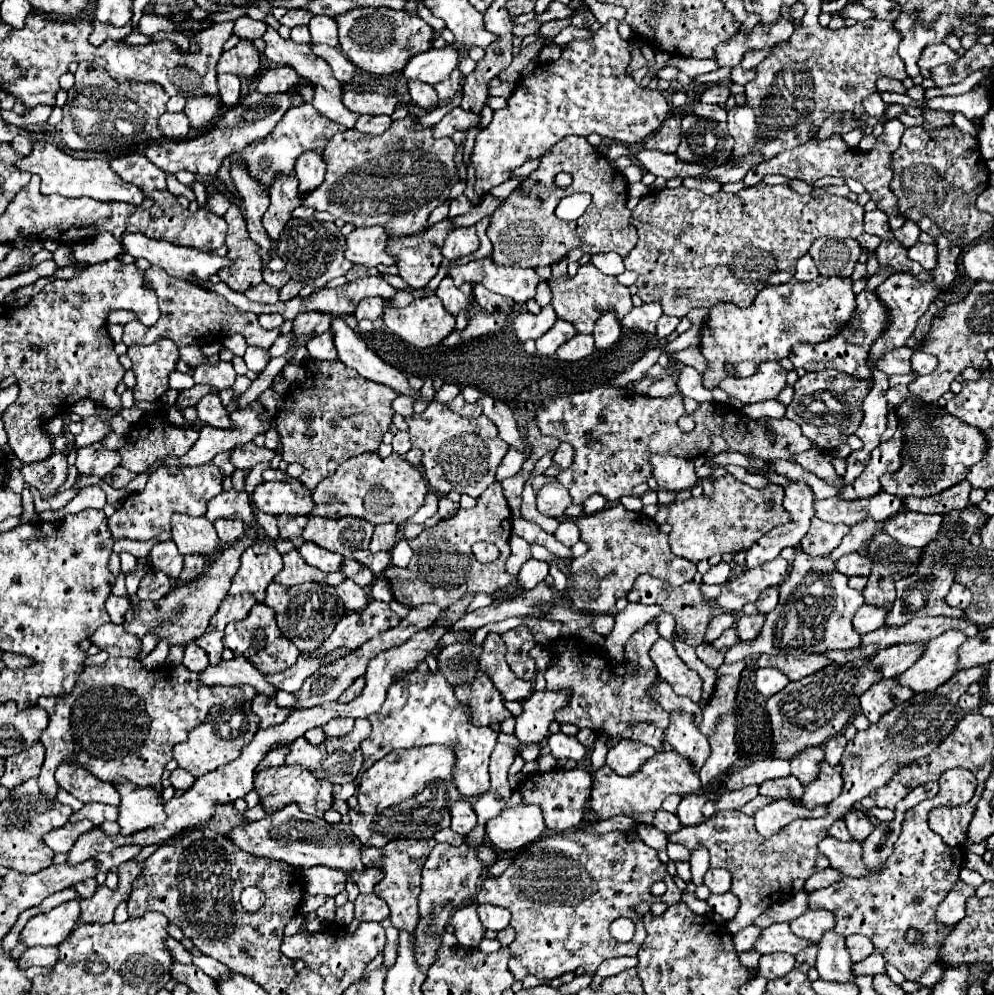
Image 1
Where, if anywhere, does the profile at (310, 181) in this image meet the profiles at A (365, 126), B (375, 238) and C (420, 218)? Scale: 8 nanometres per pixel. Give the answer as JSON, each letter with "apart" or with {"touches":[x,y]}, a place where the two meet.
{"A":"apart","B":"apart","C":{"touches":[322,182]}}

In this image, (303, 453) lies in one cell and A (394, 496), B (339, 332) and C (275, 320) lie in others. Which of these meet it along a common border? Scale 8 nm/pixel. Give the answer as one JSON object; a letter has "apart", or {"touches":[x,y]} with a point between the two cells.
{"A":{"touches":[341,464]},"B":{"touches":[367,378]},"C":"apart"}

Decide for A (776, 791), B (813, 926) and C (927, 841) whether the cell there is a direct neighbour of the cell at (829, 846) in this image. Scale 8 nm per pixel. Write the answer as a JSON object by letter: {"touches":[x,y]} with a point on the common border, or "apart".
{"A":"apart","B":"apart","C":{"touches":[864,876]}}

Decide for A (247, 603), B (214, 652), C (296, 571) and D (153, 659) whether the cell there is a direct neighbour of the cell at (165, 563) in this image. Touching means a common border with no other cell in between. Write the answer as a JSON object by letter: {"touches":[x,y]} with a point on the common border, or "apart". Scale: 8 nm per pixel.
{"A":"apart","B":"apart","C":"apart","D":"apart"}

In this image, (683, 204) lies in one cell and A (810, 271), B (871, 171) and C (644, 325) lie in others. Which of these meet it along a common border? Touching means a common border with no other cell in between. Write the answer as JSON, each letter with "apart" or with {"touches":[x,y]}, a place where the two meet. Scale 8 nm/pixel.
{"A":{"touches":[795,263]},"B":{"touches":[754,184]},"C":{"touches":[657,302]}}

